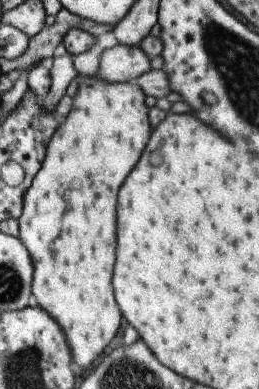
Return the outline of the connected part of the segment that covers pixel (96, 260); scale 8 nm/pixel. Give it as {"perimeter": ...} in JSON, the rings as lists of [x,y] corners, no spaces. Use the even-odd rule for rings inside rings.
{"perimeter":[[[84,75],[76,93],[78,95],[74,97],[70,108],[72,111],[50,136],[40,169],[24,192],[20,217],[17,219],[17,237],[32,261],[32,297],[36,305],[44,309],[62,329],[72,355],[72,364],[77,371],[88,369],[120,329],[122,315],[110,287],[116,243],[116,193],[124,177],[136,165],[142,147],[148,141],[150,129],[146,121],[148,108],[144,107],[144,93],[134,81],[106,83],[96,75]]]}

